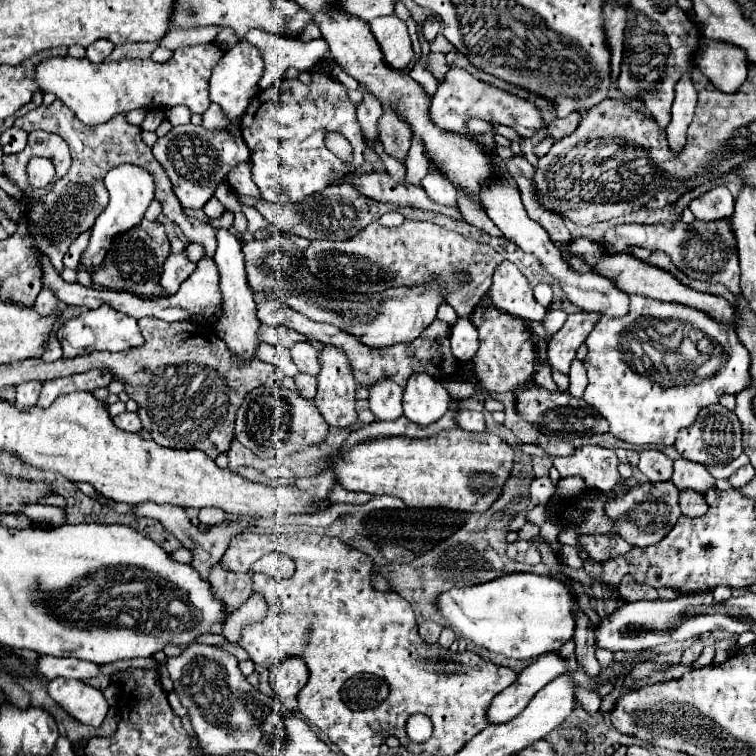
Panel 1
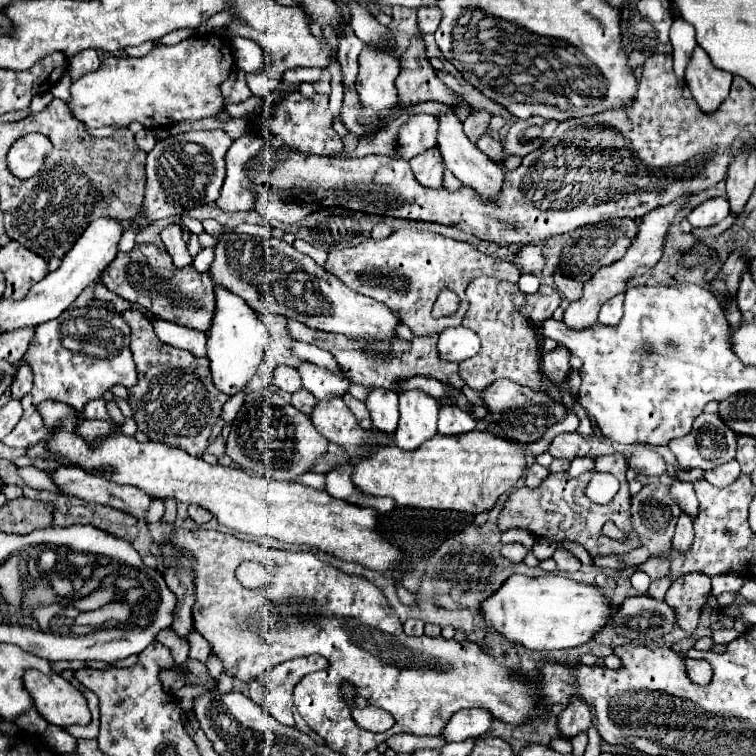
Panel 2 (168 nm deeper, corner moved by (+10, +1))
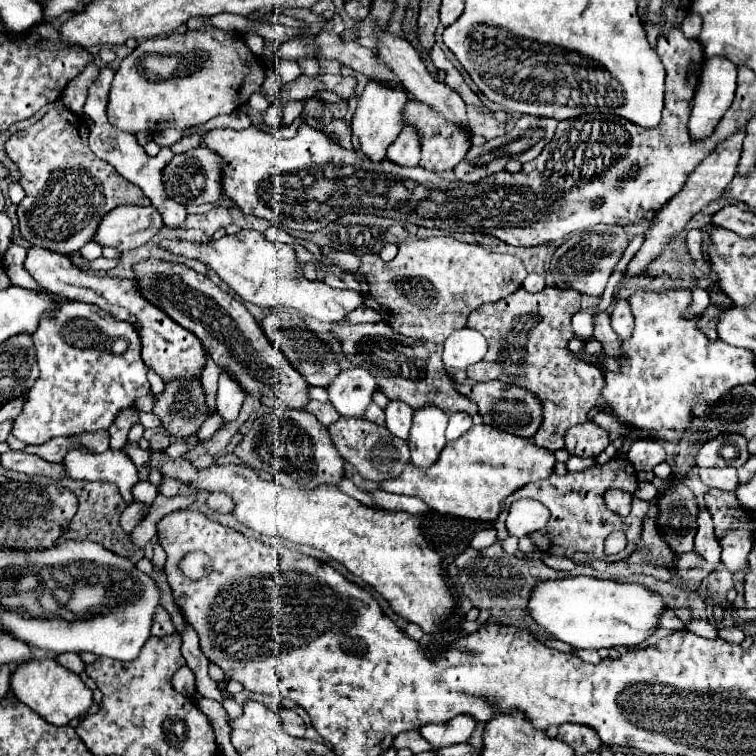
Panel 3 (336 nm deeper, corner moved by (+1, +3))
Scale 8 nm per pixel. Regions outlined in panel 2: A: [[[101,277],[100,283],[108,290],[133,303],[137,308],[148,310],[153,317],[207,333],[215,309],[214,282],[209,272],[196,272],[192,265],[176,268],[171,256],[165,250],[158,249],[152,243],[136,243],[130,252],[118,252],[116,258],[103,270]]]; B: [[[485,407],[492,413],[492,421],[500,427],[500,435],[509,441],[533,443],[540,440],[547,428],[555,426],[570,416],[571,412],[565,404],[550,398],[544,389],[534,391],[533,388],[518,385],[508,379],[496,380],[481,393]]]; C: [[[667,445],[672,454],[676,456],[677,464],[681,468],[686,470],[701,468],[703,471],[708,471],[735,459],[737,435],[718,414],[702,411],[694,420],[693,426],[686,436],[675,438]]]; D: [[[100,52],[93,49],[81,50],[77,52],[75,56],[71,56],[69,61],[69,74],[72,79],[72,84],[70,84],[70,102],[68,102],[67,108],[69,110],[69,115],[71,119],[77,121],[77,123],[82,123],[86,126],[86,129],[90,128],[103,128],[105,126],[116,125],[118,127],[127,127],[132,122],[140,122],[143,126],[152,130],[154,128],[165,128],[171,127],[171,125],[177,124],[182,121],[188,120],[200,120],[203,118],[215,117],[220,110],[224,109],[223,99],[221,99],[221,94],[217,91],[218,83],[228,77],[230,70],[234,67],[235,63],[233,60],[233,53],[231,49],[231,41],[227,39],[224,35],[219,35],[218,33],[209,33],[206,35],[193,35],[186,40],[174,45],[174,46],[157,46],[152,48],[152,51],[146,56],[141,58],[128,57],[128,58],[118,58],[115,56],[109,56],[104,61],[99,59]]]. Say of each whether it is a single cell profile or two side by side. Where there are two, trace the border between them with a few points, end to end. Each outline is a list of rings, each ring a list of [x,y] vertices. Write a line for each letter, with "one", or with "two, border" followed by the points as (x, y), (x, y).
A: one
B: one
C: one
D: two, border (101, 61), (92, 71), (86, 71), (72, 81)

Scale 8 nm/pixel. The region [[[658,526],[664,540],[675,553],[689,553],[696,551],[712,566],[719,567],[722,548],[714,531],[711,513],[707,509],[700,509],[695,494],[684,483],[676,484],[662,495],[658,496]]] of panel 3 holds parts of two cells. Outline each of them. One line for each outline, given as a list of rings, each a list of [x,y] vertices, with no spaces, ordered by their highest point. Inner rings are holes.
[[[684,483],[676,484],[658,496],[658,526],[664,540],[675,553],[694,551],[699,504]]]
[[[699,509],[697,532],[694,538],[694,551],[701,555],[712,566],[719,567],[722,548],[714,531],[711,513],[707,509]]]

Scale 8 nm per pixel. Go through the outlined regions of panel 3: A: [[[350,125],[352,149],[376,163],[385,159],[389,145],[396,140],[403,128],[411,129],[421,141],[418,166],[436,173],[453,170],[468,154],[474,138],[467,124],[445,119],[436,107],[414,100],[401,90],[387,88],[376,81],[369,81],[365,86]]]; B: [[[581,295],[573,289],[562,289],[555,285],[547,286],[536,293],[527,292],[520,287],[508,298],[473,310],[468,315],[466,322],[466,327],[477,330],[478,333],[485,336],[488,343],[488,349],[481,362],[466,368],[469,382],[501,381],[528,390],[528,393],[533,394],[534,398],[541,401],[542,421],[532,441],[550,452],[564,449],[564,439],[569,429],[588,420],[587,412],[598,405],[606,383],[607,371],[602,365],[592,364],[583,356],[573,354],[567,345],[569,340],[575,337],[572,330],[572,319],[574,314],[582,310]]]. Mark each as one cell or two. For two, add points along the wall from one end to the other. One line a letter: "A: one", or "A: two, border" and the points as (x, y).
A: two, border (411, 98), (401, 108), (399, 118), (403, 127)
B: one

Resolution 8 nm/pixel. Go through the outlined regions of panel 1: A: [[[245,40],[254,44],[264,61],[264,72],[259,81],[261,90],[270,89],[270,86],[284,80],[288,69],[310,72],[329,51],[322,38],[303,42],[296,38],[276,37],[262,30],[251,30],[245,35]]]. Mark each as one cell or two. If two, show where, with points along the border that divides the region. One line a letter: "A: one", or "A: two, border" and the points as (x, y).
A: one

